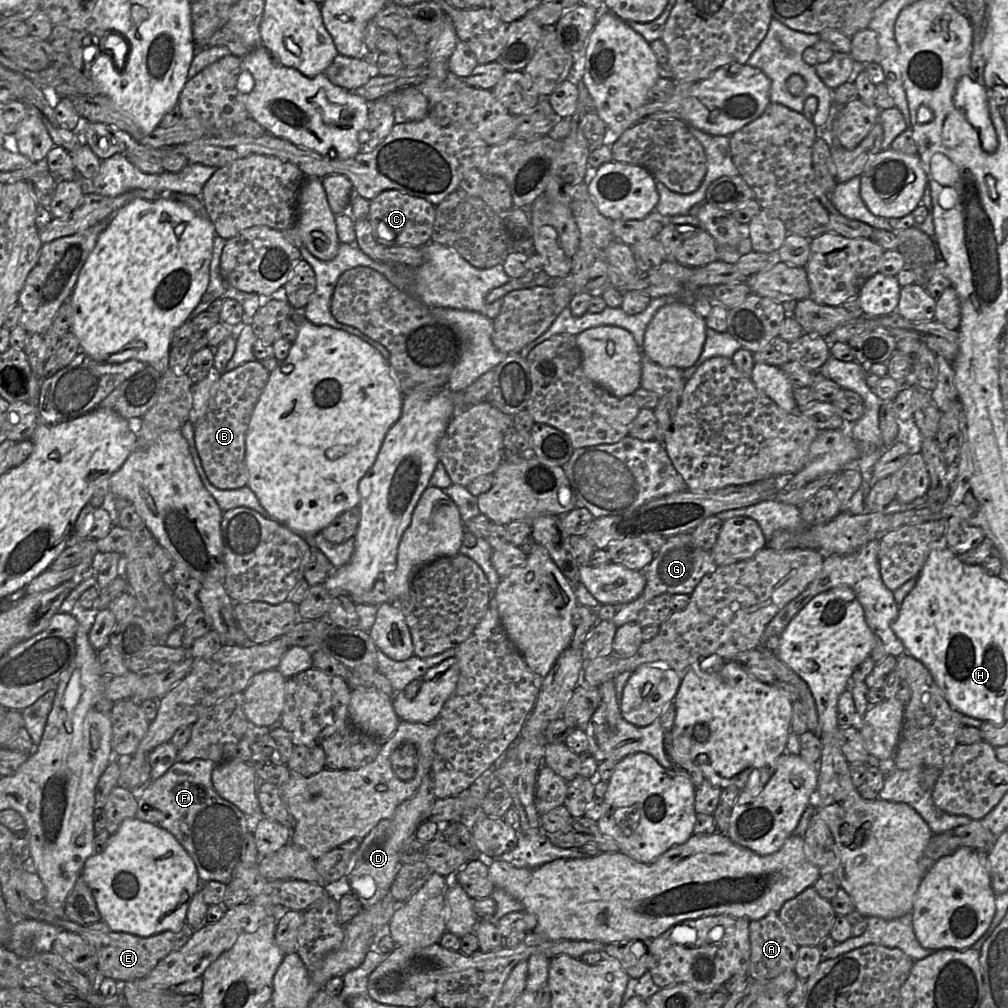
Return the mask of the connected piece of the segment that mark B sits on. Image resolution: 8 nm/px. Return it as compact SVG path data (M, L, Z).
M259 360L249 361L221 374L211 389L204 417L195 425L195 445L209 481L218 489L231 490L247 485L245 441L248 425L270 376Z

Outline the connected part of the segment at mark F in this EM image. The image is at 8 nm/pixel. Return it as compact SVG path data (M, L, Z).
M208 759L189 762L177 760L162 776L148 783L138 800L136 817L172 833L193 859L201 882L212 880L227 884L235 866L241 861L242 846L250 830L250 820L233 803L222 798L212 783L216 763Z

